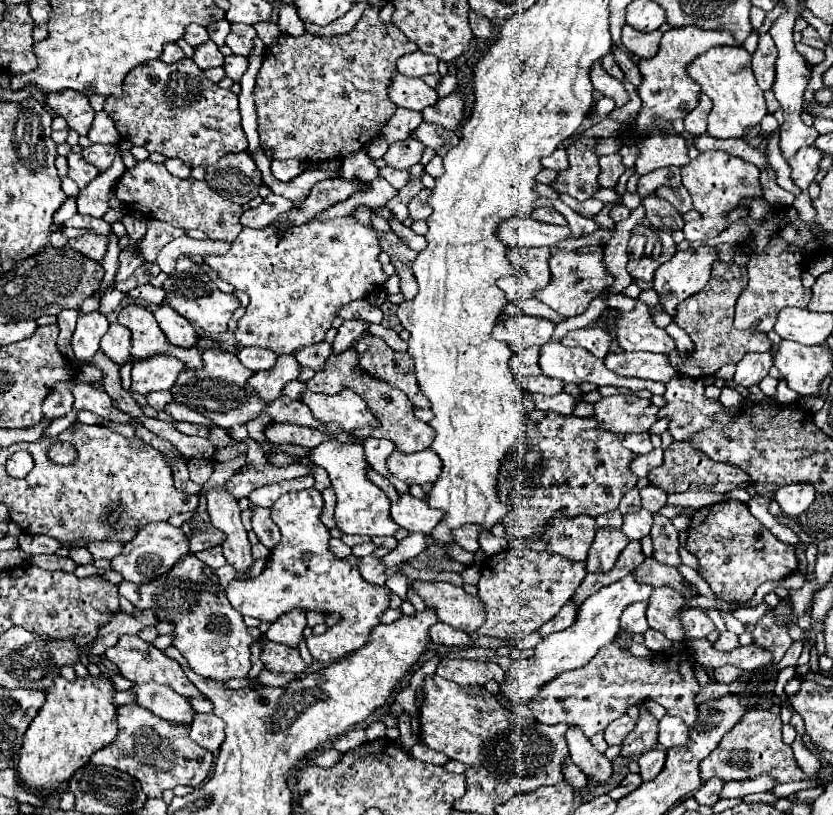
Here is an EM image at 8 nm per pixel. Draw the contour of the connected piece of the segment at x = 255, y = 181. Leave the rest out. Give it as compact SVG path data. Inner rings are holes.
M236 152L206 168L206 180L220 196L226 196L236 204L246 204L258 196L262 174L248 152Z

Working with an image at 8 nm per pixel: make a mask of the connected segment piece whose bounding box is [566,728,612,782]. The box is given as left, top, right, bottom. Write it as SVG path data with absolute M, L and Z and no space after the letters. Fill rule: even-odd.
M568 728L566 740L572 762L578 764L590 780L608 782L612 778L612 762L592 746L580 728Z

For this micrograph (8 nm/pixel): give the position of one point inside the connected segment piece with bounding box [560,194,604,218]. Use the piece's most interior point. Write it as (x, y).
(589, 209)

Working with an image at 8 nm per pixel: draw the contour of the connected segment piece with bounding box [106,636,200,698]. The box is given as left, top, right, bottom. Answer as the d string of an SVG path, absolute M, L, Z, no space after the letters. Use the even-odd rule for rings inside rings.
M122 636L116 646L112 646L112 648L106 650L106 658L108 658L112 664L118 666L118 670L120 670L120 674L122 674L124 678L134 680L136 684L158 682L158 684L170 686L174 692L178 692L178 694L182 694L182 696L186 696L186 698L192 698L192 696L198 698L198 696L200 696L200 692L194 688L194 684L186 678L186 674L182 672L182 668L180 668L174 660L166 658L166 656L162 654L162 650L154 648L152 644L146 644L146 642L144 642L142 638L138 638L138 636Z

